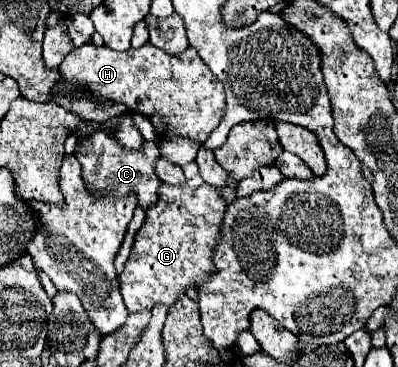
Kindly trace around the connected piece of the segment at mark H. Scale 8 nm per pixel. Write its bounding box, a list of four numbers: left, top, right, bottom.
[59,43,225,143]

